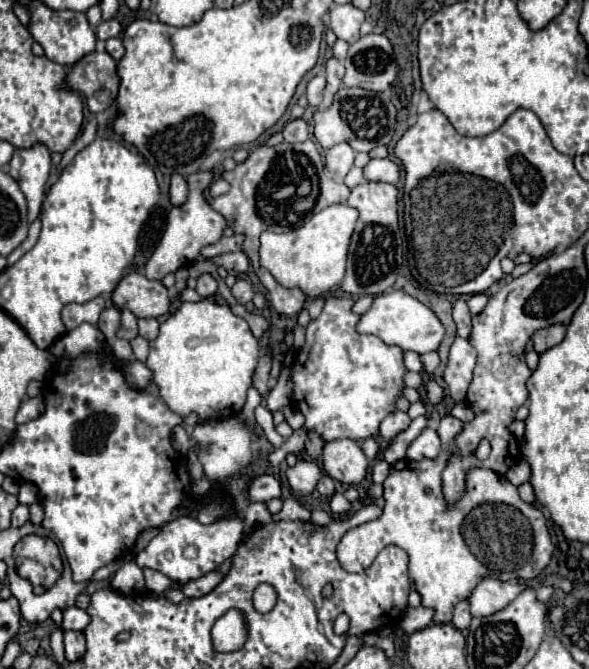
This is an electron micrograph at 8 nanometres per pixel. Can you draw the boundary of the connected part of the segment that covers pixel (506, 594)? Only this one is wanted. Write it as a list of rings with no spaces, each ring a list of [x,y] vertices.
[[[482,579],[480,585],[472,591],[468,603],[472,617],[488,617],[496,611],[502,611],[518,593],[522,593],[526,585],[512,583],[512,581],[498,581],[498,579]]]

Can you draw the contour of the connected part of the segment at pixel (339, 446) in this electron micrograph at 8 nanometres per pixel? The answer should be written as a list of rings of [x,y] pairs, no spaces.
[[[338,439],[324,445],[322,465],[326,475],[344,483],[344,485],[358,485],[368,475],[368,459],[362,453],[360,445],[350,439]]]

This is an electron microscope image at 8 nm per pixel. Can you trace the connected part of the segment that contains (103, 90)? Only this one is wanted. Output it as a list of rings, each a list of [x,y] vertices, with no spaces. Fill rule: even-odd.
[[[94,51],[70,69],[68,83],[74,91],[86,97],[92,113],[102,113],[116,101],[118,95],[118,63],[108,53]]]

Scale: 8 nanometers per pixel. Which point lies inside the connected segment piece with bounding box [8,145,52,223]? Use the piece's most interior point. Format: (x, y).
(30, 168)

